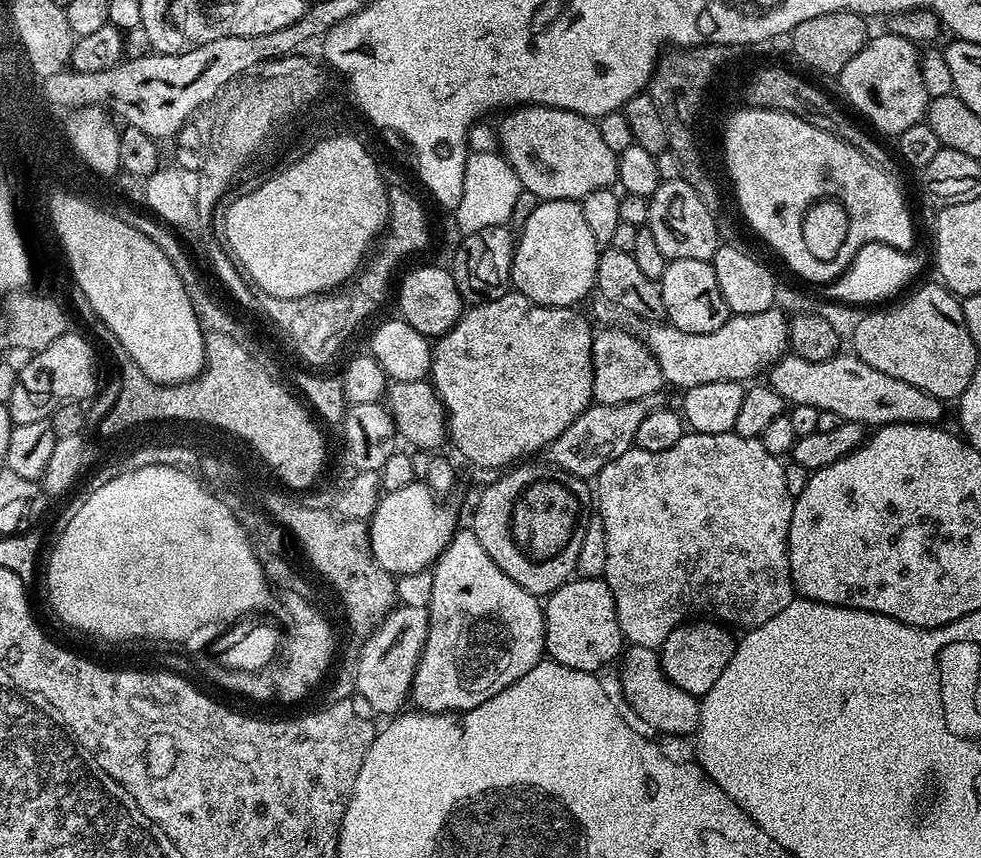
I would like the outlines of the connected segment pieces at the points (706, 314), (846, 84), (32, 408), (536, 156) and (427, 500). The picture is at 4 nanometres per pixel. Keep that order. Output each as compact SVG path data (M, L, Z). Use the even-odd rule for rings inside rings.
M698 258L669 260L658 283L664 315L671 327L686 330L686 334L710 334L710 330L718 330L718 326L728 321L730 313L722 298L722 290L718 290L718 278L709 261Z
M888 30L885 36L873 35L868 43L862 46L862 50L858 50L858 54L854 54L854 58L850 58L850 62L846 62L846 66L840 71L838 83L844 91L845 98L877 128L877 133L885 132L892 138L898 138L906 130L910 130L910 126L925 119L930 98L926 94L926 85L922 82L921 53L916 52L916 48L917 45L913 41Z
M69 330L62 334L55 342L50 342L46 350L33 352L27 357L28 360L19 369L14 386L14 394L10 398L8 413L12 415L13 425L25 424L26 422L38 422L52 417L54 410L58 406L69 404L75 400L88 402L88 399L96 392L96 352L88 345L89 337L87 335L79 336L75 330Z
M519 105L507 111L497 134L500 138L501 151L505 159L518 174L521 187L536 196L539 201L545 200L582 200L594 190L611 187L617 176L617 153L602 139L599 125L589 117L574 111L566 111L544 105Z
M413 482L410 486L402 486L402 490L384 492L381 495L380 504L368 524L368 540L372 544L372 557L376 559L378 566L382 566L382 570L397 578L427 572L444 553L452 536L458 531L458 524L455 514L446 505L439 504L436 496L437 493L424 482Z

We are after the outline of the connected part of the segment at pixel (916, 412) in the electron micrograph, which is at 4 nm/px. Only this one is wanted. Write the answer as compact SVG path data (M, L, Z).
M785 354L768 369L766 373L767 383L777 394L789 405L801 404L802 406L814 406L820 412L833 412L840 416L841 421L851 422L854 424L862 424L865 426L879 426L882 424L935 424L939 425L940 420L944 416L945 405L938 398L934 398L930 394L926 394L926 390L918 390L918 386L910 386L910 382L902 382L902 378L890 378L890 374L882 374L882 370L874 370L874 366L866 366L866 362L862 362L855 354L837 354L832 356L826 362L806 362L806 358L795 354Z

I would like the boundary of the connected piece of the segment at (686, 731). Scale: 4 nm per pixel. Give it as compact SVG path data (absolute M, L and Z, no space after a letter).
M629 647L623 653L619 664L618 677L623 688L623 699L628 700L632 707L633 717L636 715L642 723L649 724L668 736L691 737L695 733L700 726L700 700L686 690L674 686L674 682L666 678L660 668L660 657L653 649Z

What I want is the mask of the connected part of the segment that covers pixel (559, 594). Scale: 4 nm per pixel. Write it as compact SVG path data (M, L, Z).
M573 578L547 597L544 604L544 650L562 666L599 673L599 668L606 667L612 659L615 661L621 655L625 644L624 635L618 626L612 591L603 578Z

